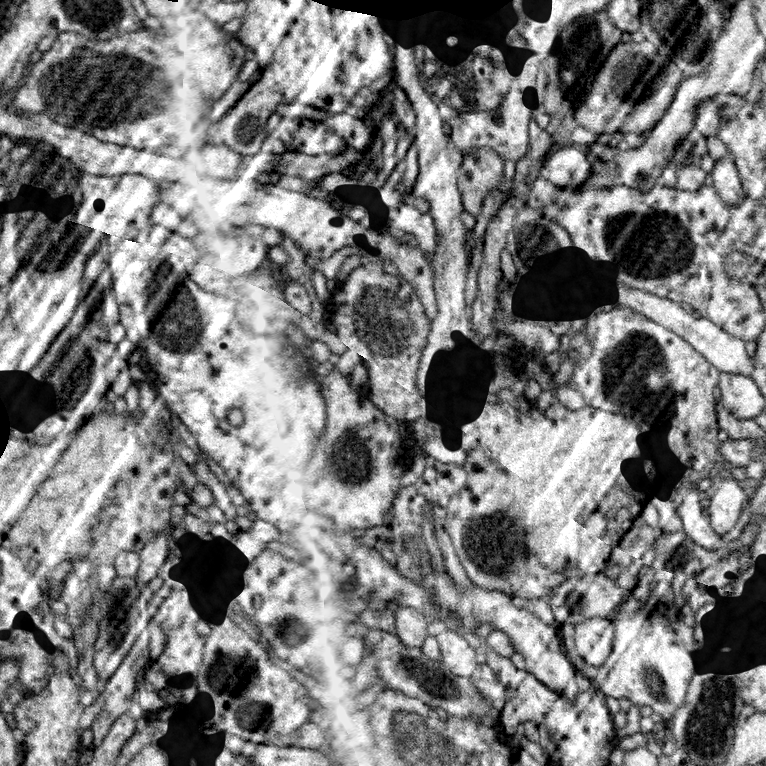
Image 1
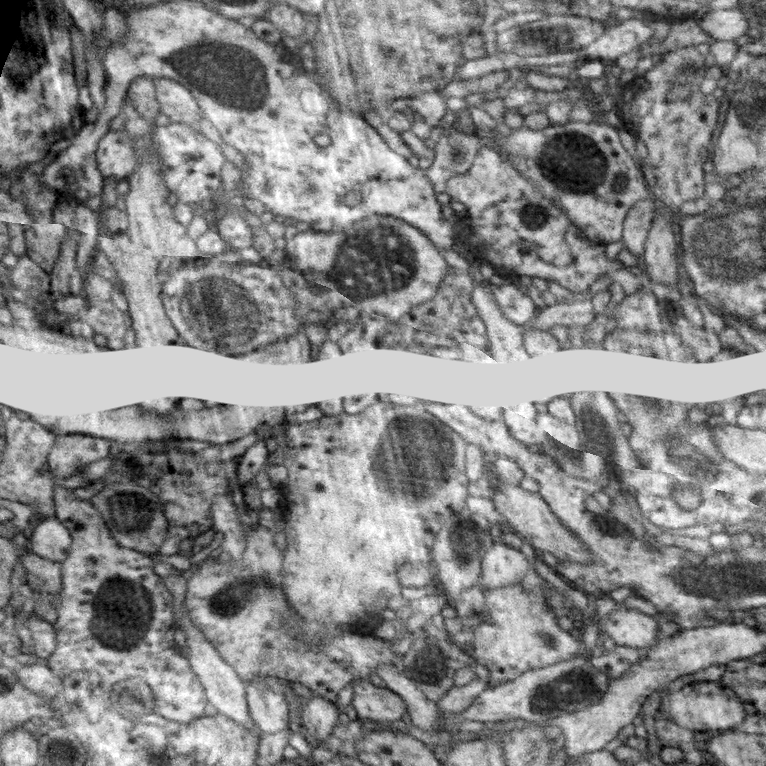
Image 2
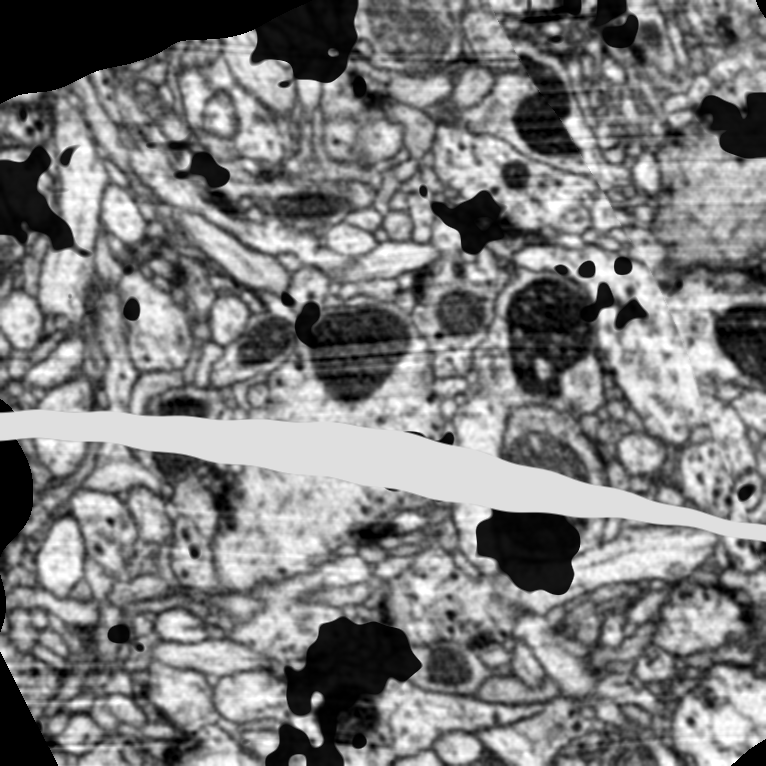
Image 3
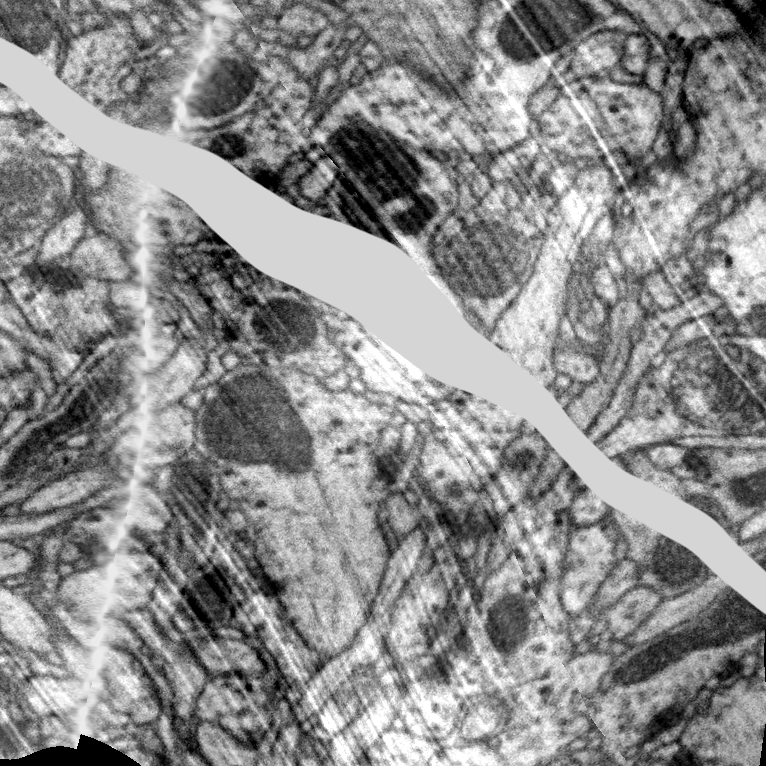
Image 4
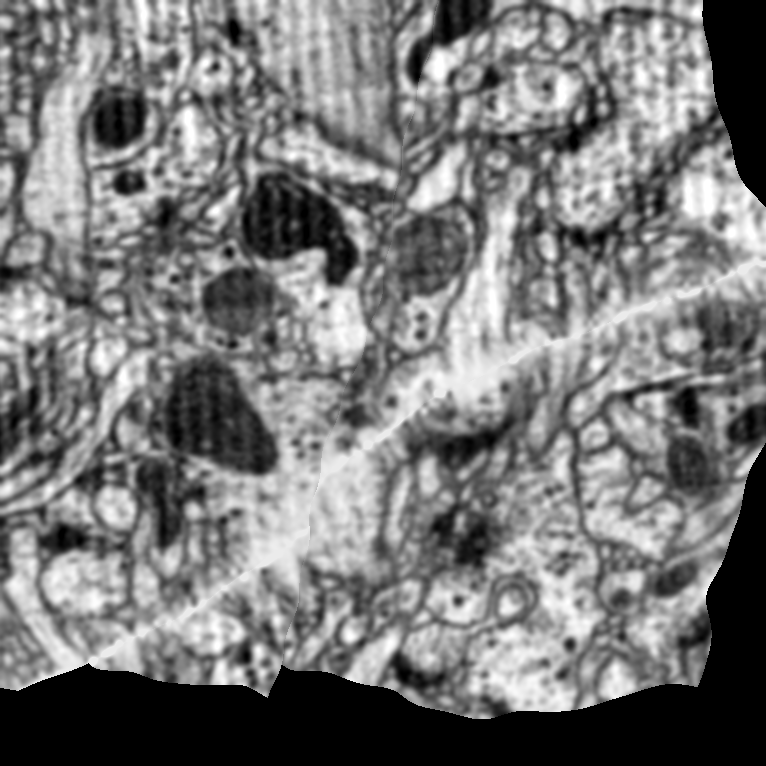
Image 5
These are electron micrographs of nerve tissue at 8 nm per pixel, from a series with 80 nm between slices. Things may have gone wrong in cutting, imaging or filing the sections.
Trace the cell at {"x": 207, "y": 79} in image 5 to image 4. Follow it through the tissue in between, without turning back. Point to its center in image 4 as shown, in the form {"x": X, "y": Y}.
{"x": 299, "y": 19}

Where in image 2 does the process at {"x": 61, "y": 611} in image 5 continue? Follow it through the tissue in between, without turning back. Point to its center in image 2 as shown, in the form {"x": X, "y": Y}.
{"x": 520, "y": 632}

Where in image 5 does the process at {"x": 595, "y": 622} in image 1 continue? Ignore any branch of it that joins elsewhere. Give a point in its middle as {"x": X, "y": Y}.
{"x": 118, "y": 507}

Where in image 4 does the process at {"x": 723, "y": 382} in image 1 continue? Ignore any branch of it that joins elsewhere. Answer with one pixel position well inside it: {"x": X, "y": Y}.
{"x": 338, "y": 713}

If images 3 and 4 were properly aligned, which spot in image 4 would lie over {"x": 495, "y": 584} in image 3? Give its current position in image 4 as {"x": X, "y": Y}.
{"x": 506, "y": 341}

